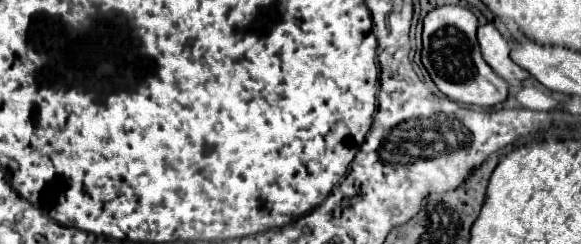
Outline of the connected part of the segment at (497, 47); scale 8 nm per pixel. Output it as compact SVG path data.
M486 23L486 25L478 27L478 43L482 49L482 57L496 71L496 75L500 75L506 81L512 79L523 81L530 77L530 73L526 73L526 69L518 67L510 59L510 47L494 25Z

